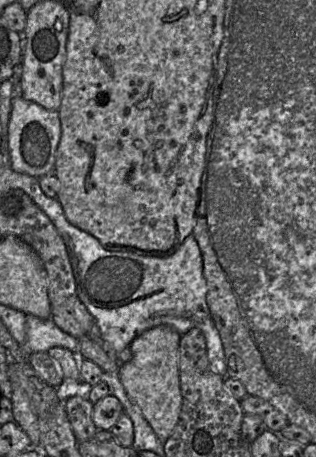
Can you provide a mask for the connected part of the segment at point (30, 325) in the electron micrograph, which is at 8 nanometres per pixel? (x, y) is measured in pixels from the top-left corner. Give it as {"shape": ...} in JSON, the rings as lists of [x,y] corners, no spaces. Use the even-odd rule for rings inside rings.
{"shape":[[[27,314],[25,323],[26,339],[21,346],[26,350],[26,353],[47,353],[52,347],[63,347],[78,356],[78,339],[62,331],[51,317],[41,319],[34,315]]]}

